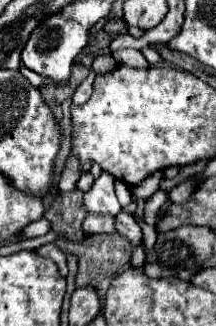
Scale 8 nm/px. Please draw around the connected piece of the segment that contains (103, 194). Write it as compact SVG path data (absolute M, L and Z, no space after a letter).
M101 173L99 179L93 183L93 187L85 193L85 207L89 213L101 213L101 215L117 215L123 211L115 197L113 177L109 173Z

